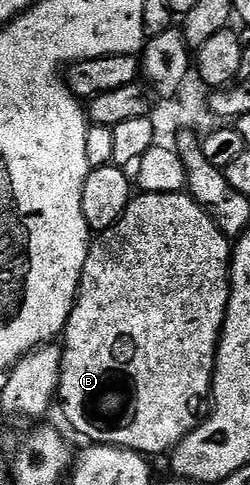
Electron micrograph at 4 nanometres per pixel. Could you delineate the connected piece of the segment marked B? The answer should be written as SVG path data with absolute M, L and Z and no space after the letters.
M181 192L140 193L129 202L122 217L112 227L99 232L91 240L86 265L82 269L80 290L76 304L64 326L62 350L64 356L60 362L60 385L58 403L64 406L64 415L68 423L80 435L96 445L110 447L129 447L145 457L171 452L198 425L196 414L200 411L200 402L206 399L212 385L212 372L216 370L216 346L220 343L220 330L224 327L224 314L228 312L228 298L232 292L233 244L223 235L212 219L212 214L191 195Z

